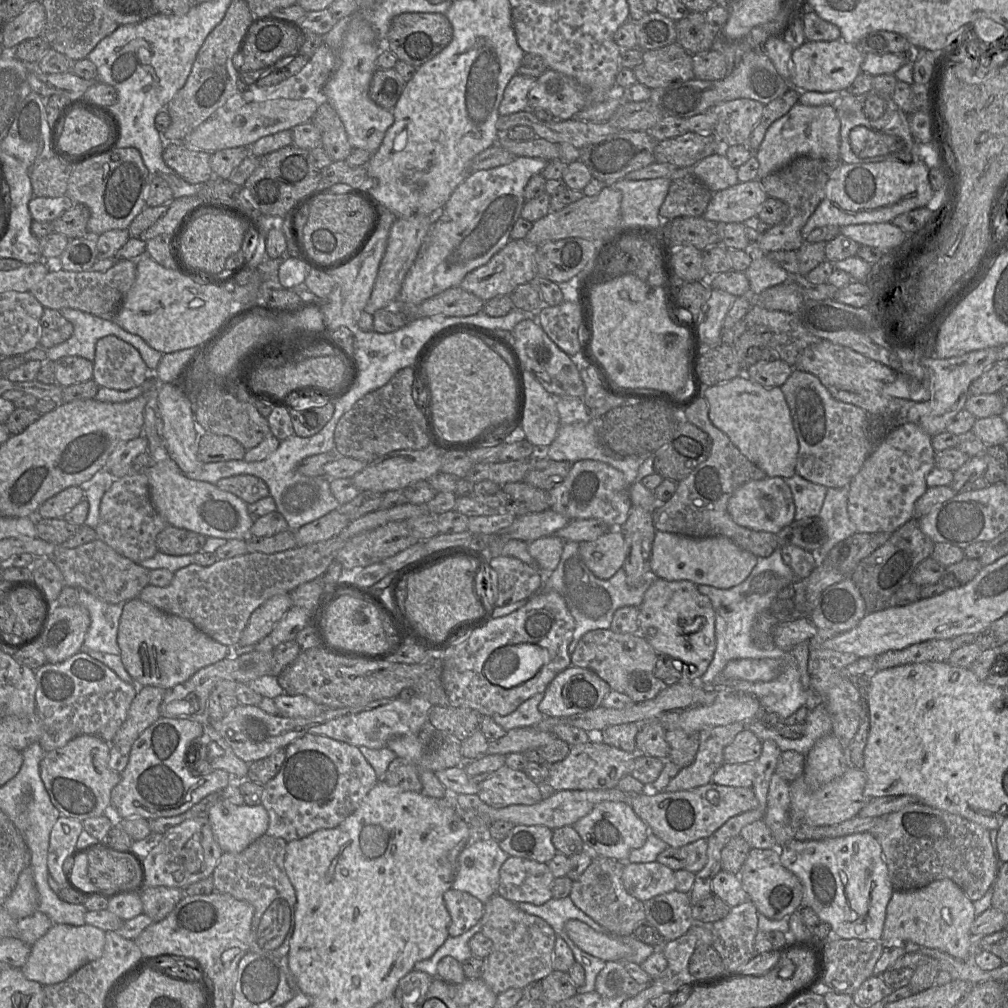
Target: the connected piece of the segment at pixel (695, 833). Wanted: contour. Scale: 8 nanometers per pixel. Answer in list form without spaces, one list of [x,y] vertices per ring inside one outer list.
[[[713,782],[675,792],[647,790],[638,795],[629,795],[625,803],[647,824],[650,833],[673,848],[681,848],[701,838],[707,839],[731,817],[758,806],[758,800],[752,788],[723,786]]]

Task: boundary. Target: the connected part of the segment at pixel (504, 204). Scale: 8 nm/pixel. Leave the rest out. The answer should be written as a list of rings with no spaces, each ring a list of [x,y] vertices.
[[[516,157],[506,165],[479,170],[467,177],[453,191],[441,211],[436,213],[418,255],[405,276],[398,302],[420,305],[425,300],[434,297],[445,290],[460,285],[464,277],[474,269],[486,264],[498,251],[510,241],[512,228],[521,214],[524,199],[524,189],[529,179],[541,173],[548,161],[541,158]]]

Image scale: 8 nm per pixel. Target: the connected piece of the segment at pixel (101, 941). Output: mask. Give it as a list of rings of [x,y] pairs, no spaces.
[[[53,924],[32,945],[29,957],[20,969],[28,980],[43,986],[57,984],[68,979],[83,965],[99,959],[103,954],[105,941],[105,932],[88,924],[79,927]]]

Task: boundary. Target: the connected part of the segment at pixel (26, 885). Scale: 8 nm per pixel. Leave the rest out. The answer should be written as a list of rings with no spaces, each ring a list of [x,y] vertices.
[[[25,868],[19,875],[16,886],[5,900],[3,908],[16,920],[32,915],[38,909],[38,892],[32,868]]]

